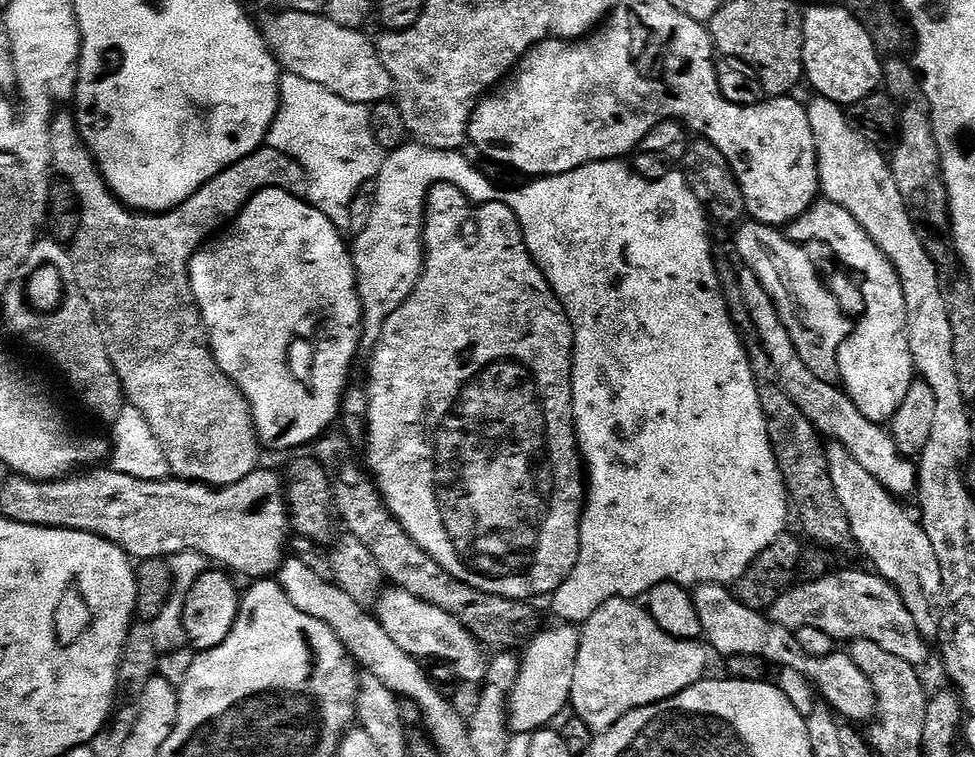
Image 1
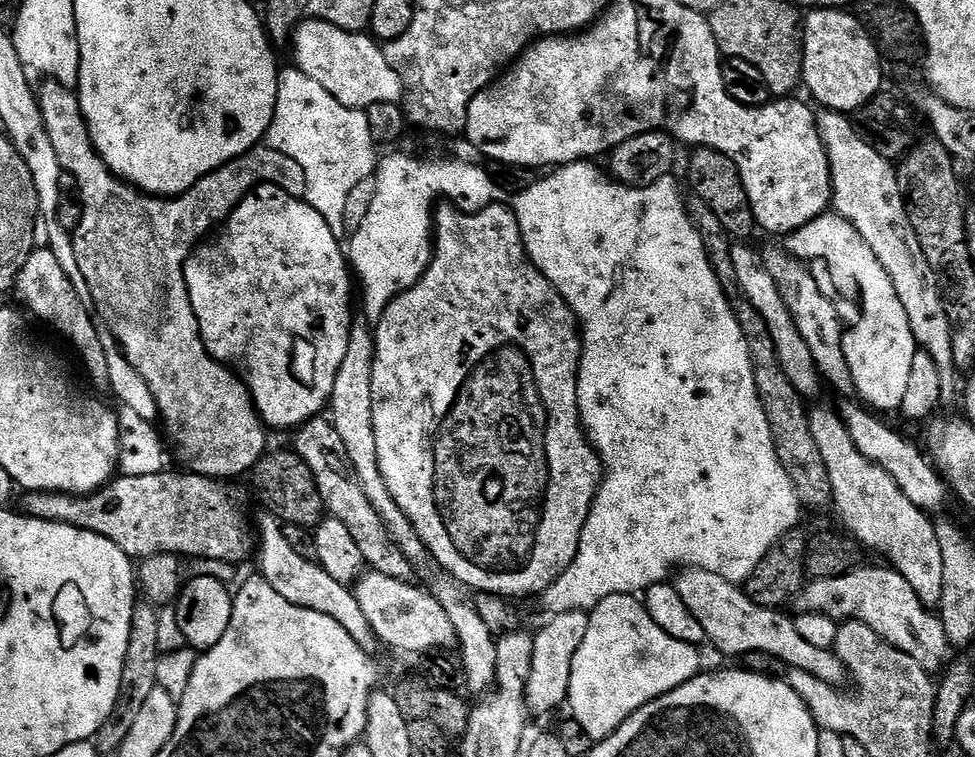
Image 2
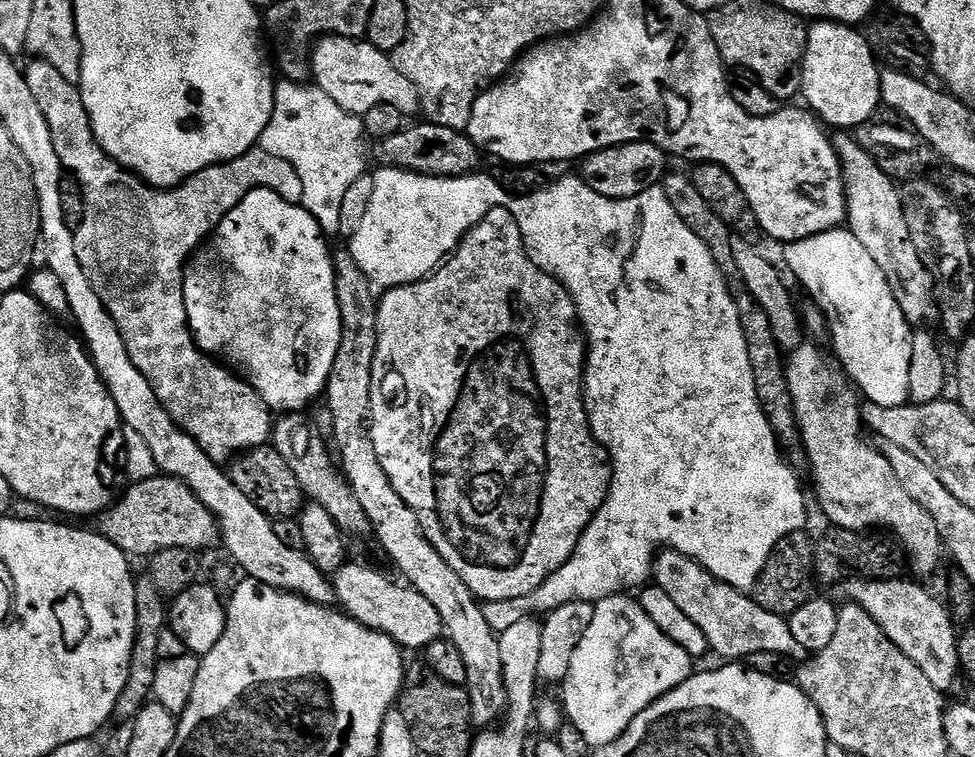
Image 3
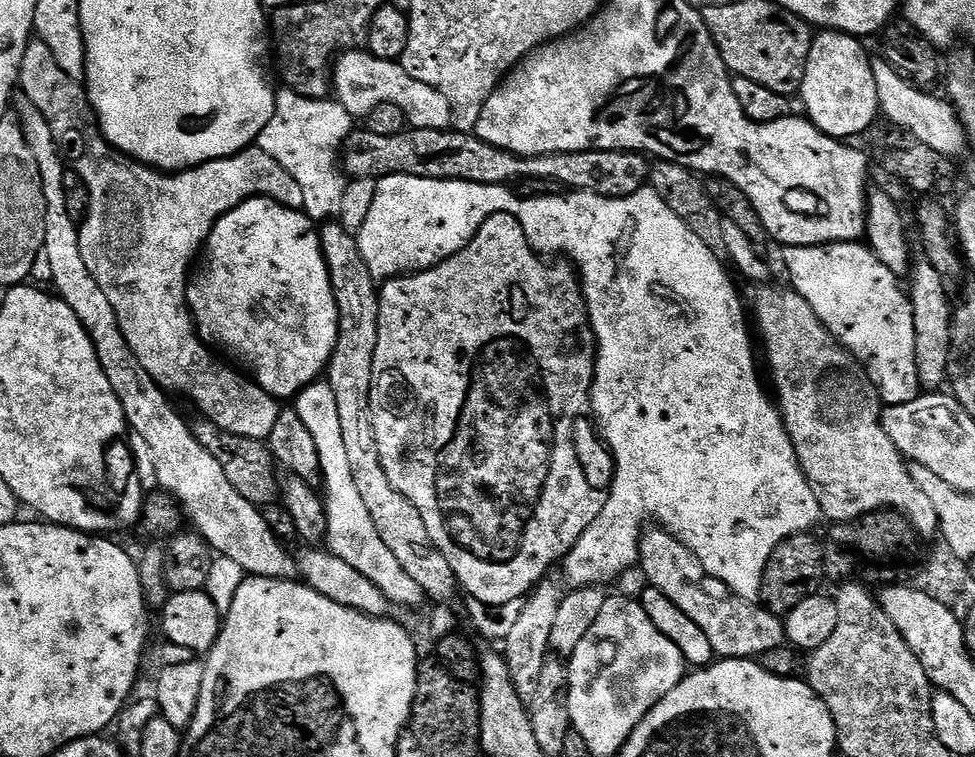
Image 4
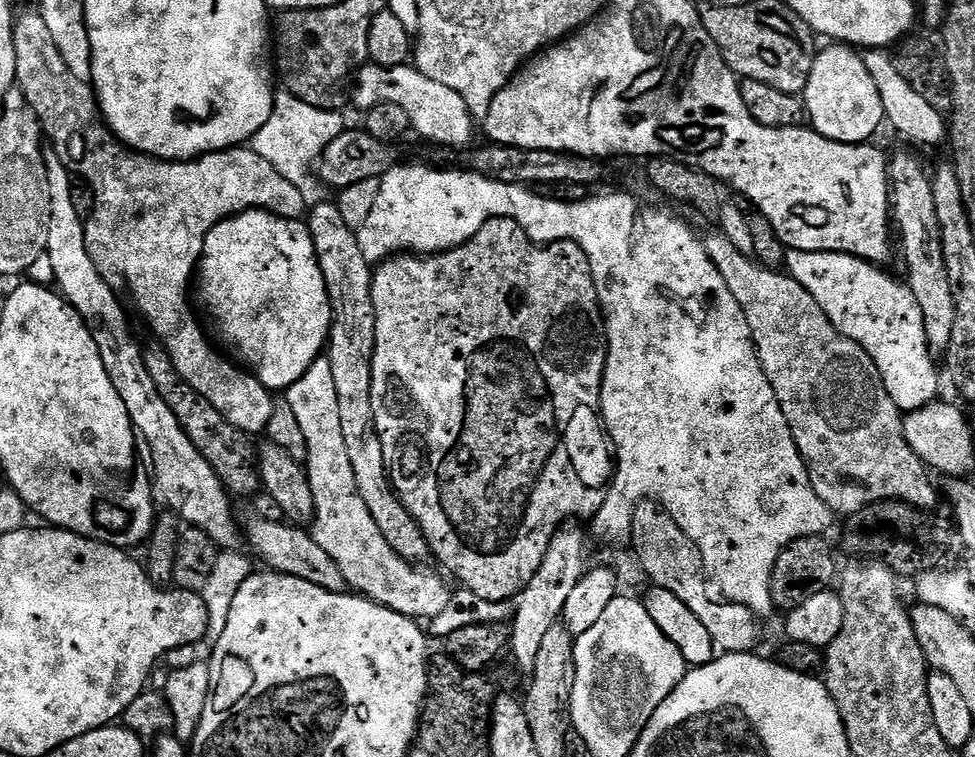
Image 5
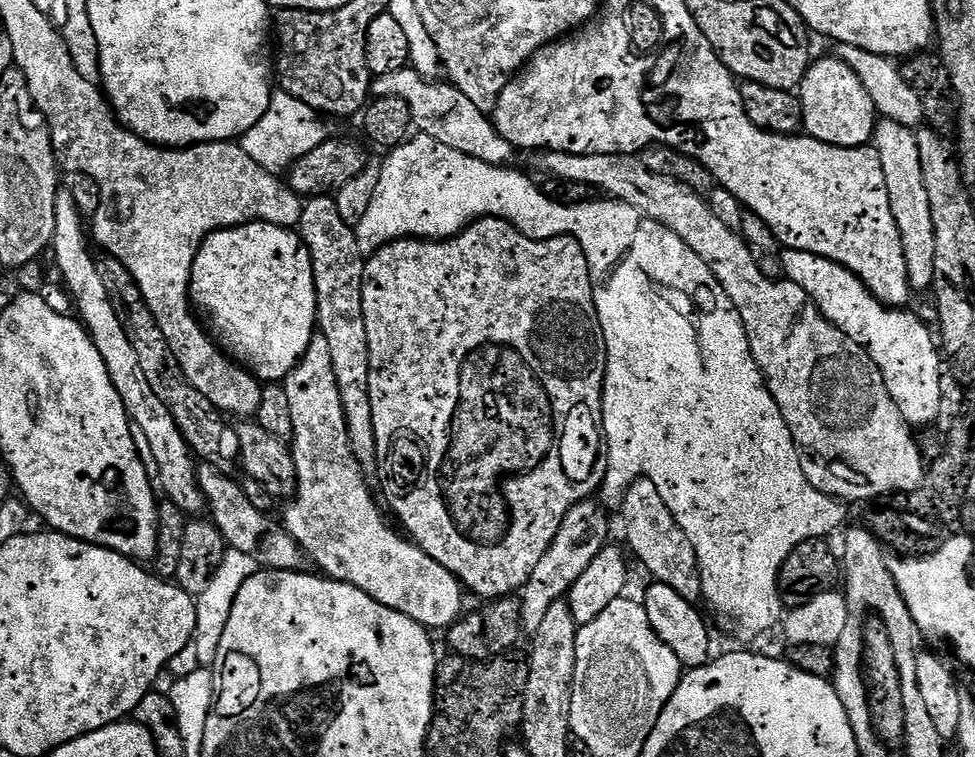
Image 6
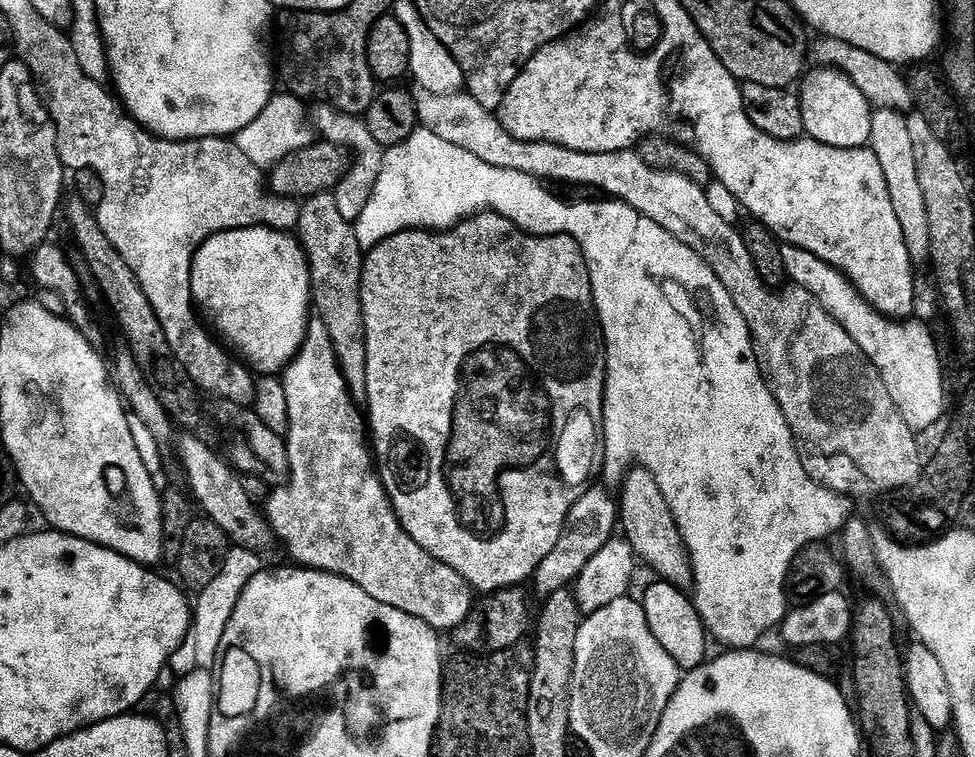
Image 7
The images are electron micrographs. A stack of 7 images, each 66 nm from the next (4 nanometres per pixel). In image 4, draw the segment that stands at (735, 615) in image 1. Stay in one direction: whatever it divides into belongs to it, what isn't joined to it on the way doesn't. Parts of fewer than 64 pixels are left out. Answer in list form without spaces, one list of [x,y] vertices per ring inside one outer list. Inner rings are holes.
[[[659,526],[645,527],[640,533],[639,571],[644,571],[647,583],[658,589],[682,614],[687,614],[710,638],[710,646],[717,657],[729,660],[758,658],[763,652],[783,648],[786,644],[784,620],[777,613],[741,596],[719,596],[706,579],[702,562],[678,538]]]

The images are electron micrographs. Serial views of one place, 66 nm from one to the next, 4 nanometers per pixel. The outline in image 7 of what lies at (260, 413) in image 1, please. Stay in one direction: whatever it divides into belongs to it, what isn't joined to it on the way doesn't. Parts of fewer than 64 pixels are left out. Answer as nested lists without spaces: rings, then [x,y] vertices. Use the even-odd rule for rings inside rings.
[[[239,228],[219,232],[196,252],[192,263],[192,298],[203,319],[213,329],[216,327],[220,331],[219,339],[253,373],[275,376],[283,373],[291,364],[300,352],[304,335],[308,332],[312,304],[308,257],[299,239],[287,232],[275,232],[269,228]]]

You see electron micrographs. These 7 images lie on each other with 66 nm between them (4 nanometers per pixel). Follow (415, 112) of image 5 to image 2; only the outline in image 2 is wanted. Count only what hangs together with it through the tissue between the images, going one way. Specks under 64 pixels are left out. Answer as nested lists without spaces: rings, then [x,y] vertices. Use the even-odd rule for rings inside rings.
[[[306,20],[295,29],[291,40],[296,51],[295,67],[334,94],[342,106],[367,110],[375,104],[400,104],[405,99],[404,83],[394,74],[394,66],[386,62],[383,47],[371,35],[347,32],[330,22]]]

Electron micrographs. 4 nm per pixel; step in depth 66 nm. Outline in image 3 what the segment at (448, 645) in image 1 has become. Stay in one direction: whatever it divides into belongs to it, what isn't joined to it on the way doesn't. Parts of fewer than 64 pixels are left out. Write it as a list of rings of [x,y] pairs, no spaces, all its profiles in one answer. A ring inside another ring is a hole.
[[[352,562],[344,563],[334,574],[336,604],[347,615],[351,616],[353,620],[358,621],[364,628],[374,629],[375,632],[386,634],[403,649],[417,648],[417,650],[422,650],[430,642],[441,639],[443,635],[441,618],[438,615],[438,610],[426,598],[423,598],[422,594],[418,594],[410,586],[401,585],[394,585],[390,579],[372,568],[367,568],[364,564],[352,564]]]

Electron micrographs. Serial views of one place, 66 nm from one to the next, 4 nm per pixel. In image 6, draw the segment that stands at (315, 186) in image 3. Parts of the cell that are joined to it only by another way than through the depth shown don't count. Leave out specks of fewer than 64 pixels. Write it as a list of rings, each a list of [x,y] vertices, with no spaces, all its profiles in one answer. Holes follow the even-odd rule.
[[[276,90],[270,98],[270,106],[254,127],[245,132],[242,137],[242,146],[258,166],[273,174],[287,173],[296,161],[301,160],[310,150],[329,139],[330,132],[324,129],[321,113],[315,112],[306,102],[298,102],[290,94]]]

